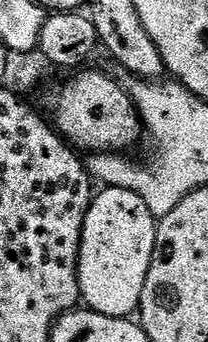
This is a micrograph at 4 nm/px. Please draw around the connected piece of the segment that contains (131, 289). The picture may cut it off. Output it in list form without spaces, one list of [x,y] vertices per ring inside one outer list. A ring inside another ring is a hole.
[[[108,187],[93,196],[82,230],[78,254],[78,280],[82,290],[81,302],[101,315],[117,319],[130,317],[138,310],[144,277],[152,261],[158,228],[154,214],[128,189]]]

